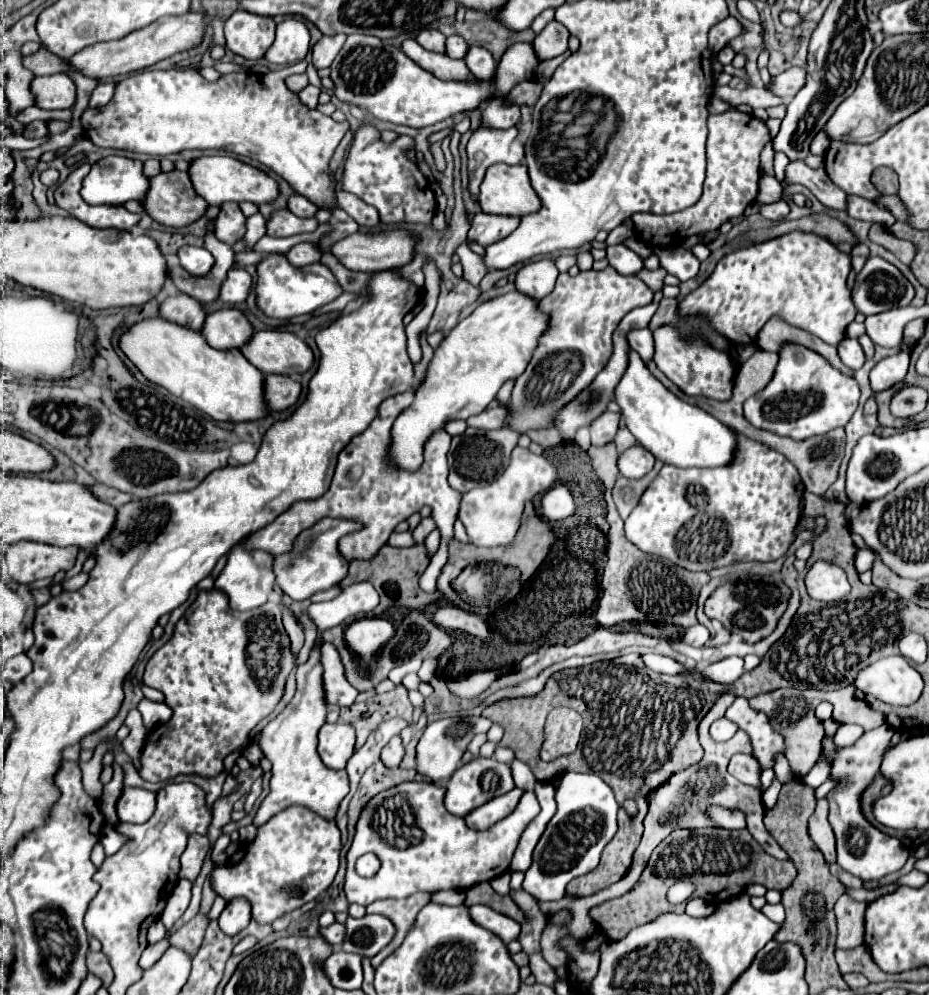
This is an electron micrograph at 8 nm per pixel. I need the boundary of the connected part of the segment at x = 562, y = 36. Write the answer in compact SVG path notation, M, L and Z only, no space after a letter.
M555 20L549 22L533 42L537 60L545 62L545 60L551 60L551 58L563 54L567 50L567 38L569 38L569 32L563 24L559 24Z

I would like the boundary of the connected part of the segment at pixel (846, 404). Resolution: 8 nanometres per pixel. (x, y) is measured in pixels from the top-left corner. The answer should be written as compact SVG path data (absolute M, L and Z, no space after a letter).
M785 346L779 358L779 366L769 386L757 392L753 400L745 400L743 414L747 422L755 428L771 430L773 434L793 440L827 434L849 422L859 400L859 386L855 378L841 374L815 352L797 352L797 348Z

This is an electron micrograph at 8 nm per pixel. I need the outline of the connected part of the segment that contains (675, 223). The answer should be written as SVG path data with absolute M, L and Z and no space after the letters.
M727 110L717 116L709 116L709 138L707 138L707 178L703 184L701 198L687 210L675 214L645 214L637 212L631 216L635 224L635 236L649 246L679 246L687 236L715 232L723 222L743 216L745 208L755 202L757 184L761 178L759 154L771 140L763 120L743 114L739 110Z

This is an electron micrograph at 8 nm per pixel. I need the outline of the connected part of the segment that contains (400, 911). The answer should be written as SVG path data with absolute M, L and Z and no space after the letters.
M417 892L417 894L411 894L407 898L401 898L401 900L395 900L395 898L387 898L387 900L377 900L373 904L367 906L367 912L369 914L385 914L387 918L391 918L391 922L395 924L397 928L397 934L393 938L393 942L389 946L385 946L373 960L373 968L377 968L387 956L391 956L405 940L407 932L413 928L415 924L415 916L419 914L419 910L429 902L431 894L427 892Z

